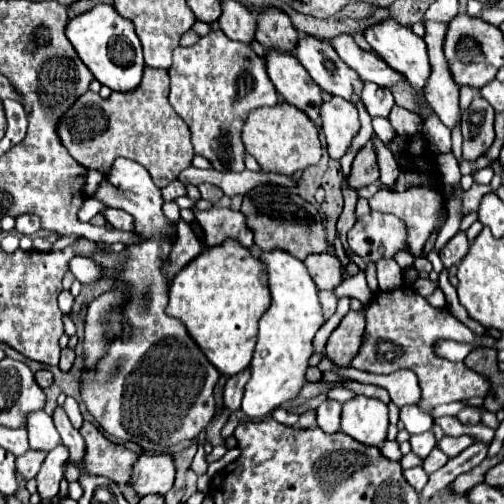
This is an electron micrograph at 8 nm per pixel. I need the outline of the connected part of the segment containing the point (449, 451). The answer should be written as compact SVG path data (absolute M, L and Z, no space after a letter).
M466 435L464 437L442 437L438 441L438 449L444 451L448 457L456 457L470 445L472 445L472 437L466 437Z

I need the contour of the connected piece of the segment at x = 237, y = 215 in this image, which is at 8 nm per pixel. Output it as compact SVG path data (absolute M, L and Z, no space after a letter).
M178 197L176 203L182 209L194 211L196 221L204 231L204 243L208 247L216 247L228 237L236 237L244 247L252 247L252 231L248 229L246 217L240 211L226 207L210 207L206 211L198 211L196 201L190 197Z

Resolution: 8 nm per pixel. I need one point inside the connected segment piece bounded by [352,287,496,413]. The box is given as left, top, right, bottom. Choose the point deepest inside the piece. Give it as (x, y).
(401, 328)

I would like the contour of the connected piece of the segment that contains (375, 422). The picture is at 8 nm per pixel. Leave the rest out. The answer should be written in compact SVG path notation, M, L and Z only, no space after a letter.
M356 395L342 405L342 431L368 447L380 447L388 433L388 407L378 399Z

